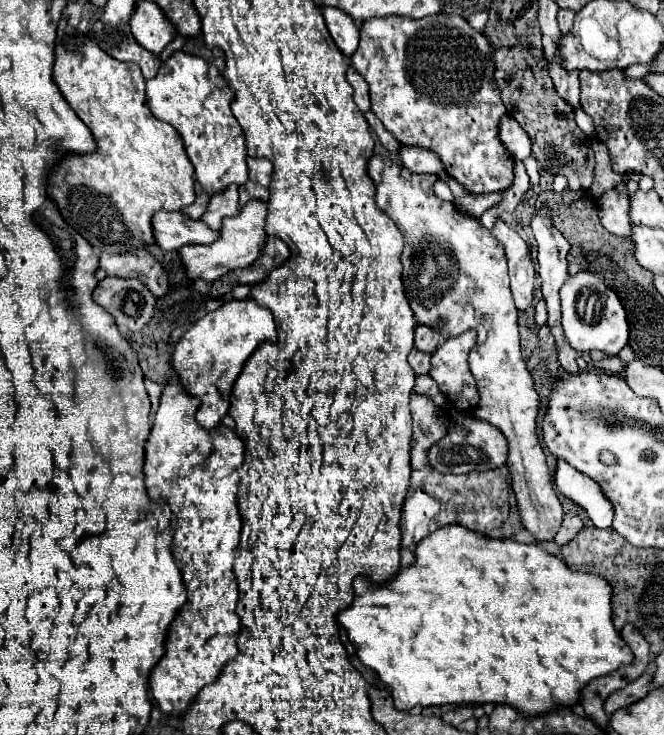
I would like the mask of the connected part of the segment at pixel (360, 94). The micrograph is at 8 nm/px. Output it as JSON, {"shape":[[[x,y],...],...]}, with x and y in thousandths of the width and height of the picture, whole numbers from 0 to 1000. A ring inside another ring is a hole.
{"shape":[[[524,93],[524,98],[521,98],[521,109],[533,120],[533,139],[536,139],[536,144],[545,152],[554,152],[557,150],[557,131],[554,131],[554,114],[551,114],[551,109],[539,98],[533,98],[530,93]]]}

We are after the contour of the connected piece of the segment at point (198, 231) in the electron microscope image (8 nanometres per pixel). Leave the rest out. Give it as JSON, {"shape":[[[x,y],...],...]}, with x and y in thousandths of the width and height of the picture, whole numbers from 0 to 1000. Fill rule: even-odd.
{"shape":[[[241,286],[229,297],[232,324],[244,340],[268,340],[280,332],[316,332],[328,327],[328,313],[319,313],[304,299],[289,299],[274,288]]]}

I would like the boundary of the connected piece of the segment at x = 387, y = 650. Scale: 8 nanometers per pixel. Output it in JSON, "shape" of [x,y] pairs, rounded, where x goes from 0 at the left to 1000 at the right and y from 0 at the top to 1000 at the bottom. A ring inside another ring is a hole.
{"shape":[[[690,713],[669,716],[639,732],[627,746],[627,765],[596,781],[590,792],[581,795],[560,795],[551,786],[533,789],[536,814],[533,822],[512,835],[512,849],[524,857],[524,868],[536,882],[539,895],[548,906],[560,909],[575,928],[587,936],[593,963],[617,966],[620,961],[666,961],[666,958],[768,958],[789,969],[789,974],[819,974],[825,966],[840,963],[864,963],[877,955],[877,936],[892,928],[895,922],[916,920],[928,914],[937,903],[952,903],[955,890],[949,887],[946,876],[937,871],[937,863],[922,849],[922,824],[919,811],[922,800],[913,789],[901,784],[889,784],[883,778],[864,778],[852,770],[849,762],[840,756],[816,748],[810,740],[780,740],[774,735],[753,735],[753,732],[732,732],[720,724],[708,724]]]}

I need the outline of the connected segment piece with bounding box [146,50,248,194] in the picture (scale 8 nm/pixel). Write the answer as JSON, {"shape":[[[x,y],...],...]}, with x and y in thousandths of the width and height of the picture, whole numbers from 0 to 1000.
{"shape":[[[265,68],[238,95],[238,103],[220,112],[220,133],[226,152],[268,177],[277,193],[277,204],[295,231],[295,245],[310,261],[334,261],[346,250],[370,250],[370,196],[367,180],[346,150],[352,125],[325,90],[313,87],[301,76]]]}

